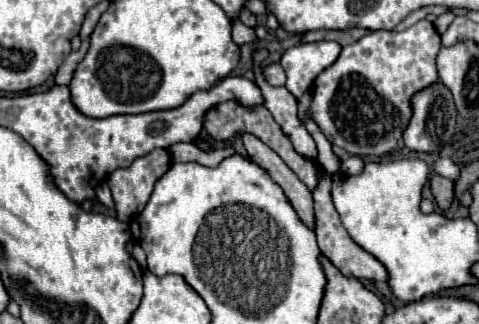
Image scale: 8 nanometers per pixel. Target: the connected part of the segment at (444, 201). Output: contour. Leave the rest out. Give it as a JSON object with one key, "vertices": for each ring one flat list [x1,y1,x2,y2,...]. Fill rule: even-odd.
{"vertices":[[432,176,430,190,432,190,432,196,440,210,446,210,452,204,452,200,454,200,454,182,452,180,442,178,442,176]]}

